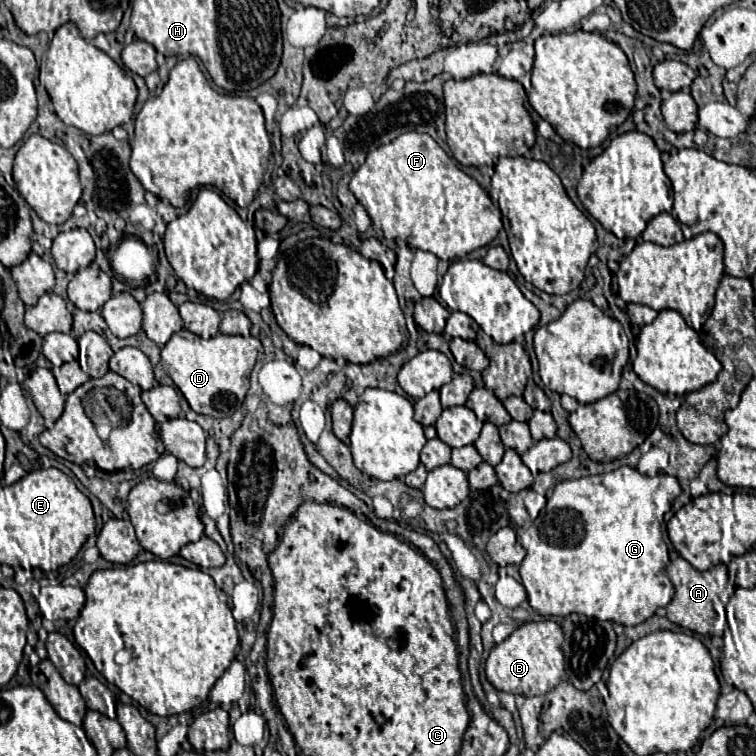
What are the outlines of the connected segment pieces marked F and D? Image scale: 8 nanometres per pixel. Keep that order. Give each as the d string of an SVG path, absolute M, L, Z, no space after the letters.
M407 132L403 136L397 136L393 142L369 152L367 160L353 174L349 190L367 210L373 228L383 232L385 240L405 242L409 248L427 250L439 260L447 262L461 260L469 252L487 246L503 228L501 212L497 206L493 206L487 192L471 176L467 176L429 134Z
M179 330L161 350L161 364L197 414L229 418L243 404L249 390L249 374L257 362L259 348L261 342L253 336L215 334L209 340L203 340L189 330Z

